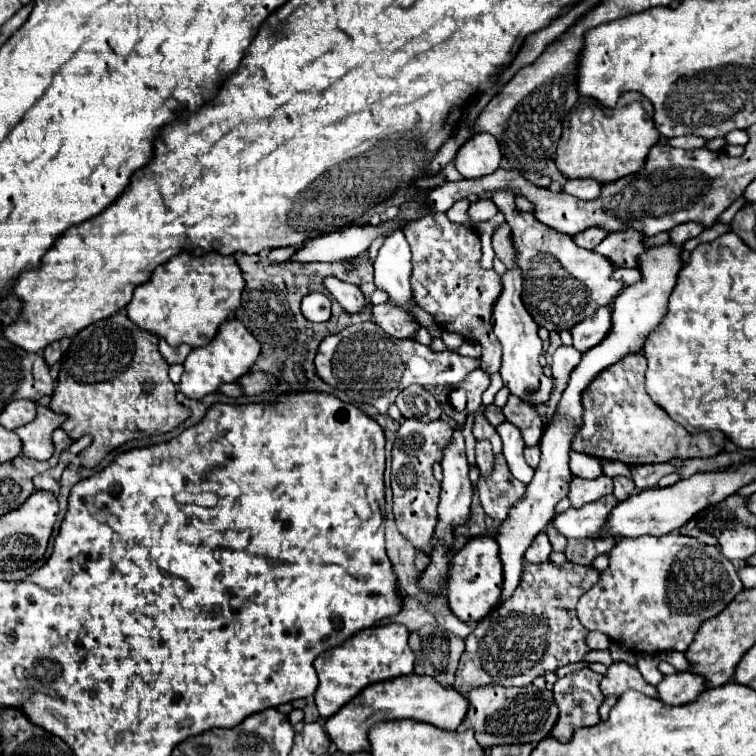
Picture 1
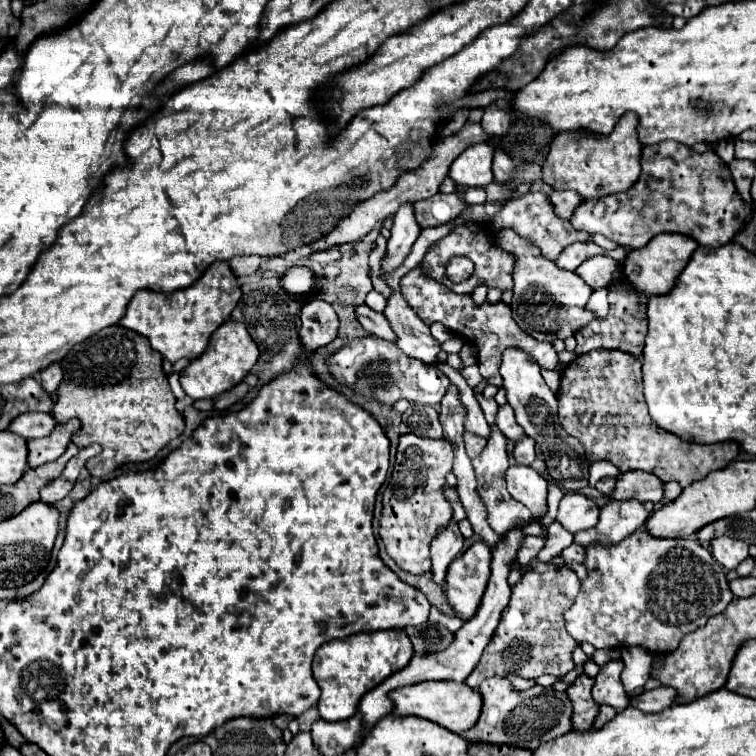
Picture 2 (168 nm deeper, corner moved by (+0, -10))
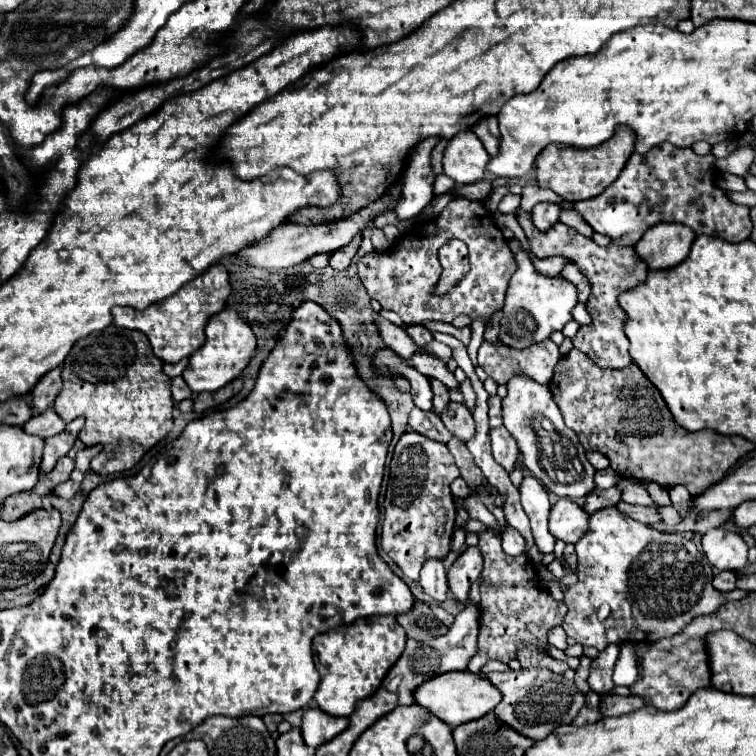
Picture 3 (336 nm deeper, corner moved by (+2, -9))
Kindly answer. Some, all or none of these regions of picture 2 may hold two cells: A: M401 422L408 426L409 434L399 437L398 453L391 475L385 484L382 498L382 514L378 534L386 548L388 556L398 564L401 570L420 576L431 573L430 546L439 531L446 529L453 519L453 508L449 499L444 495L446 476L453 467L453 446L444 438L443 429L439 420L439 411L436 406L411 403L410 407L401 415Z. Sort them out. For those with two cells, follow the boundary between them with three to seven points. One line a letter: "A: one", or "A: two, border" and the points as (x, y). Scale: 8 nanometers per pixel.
A: two, border (410, 433), (430, 438), (443, 438)

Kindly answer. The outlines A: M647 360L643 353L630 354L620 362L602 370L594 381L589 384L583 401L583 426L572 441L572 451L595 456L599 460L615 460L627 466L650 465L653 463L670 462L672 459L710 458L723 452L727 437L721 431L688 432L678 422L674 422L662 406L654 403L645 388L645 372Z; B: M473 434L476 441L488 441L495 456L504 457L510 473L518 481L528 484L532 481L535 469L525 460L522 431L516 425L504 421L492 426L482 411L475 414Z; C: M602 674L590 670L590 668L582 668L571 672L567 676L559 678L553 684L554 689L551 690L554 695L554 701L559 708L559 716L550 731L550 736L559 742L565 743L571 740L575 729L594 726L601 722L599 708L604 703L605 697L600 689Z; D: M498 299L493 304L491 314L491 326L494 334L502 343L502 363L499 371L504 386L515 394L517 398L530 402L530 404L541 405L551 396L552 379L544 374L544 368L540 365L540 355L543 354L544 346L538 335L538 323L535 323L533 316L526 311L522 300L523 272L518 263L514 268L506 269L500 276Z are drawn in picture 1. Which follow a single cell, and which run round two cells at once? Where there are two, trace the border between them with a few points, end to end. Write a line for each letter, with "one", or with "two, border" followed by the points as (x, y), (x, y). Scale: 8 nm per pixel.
A: one
B: two, border (495, 426), (495, 431), (501, 440), (502, 455)
C: one
D: one

